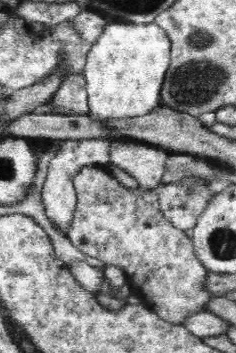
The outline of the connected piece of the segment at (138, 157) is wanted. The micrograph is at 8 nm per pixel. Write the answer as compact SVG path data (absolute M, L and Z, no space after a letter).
M111 140L110 164L118 166L138 181L139 186L154 191L161 184L170 152L131 140Z

